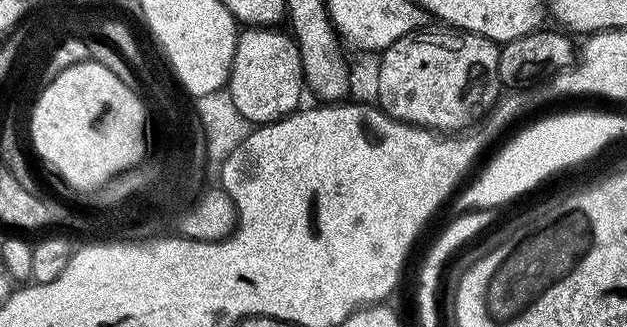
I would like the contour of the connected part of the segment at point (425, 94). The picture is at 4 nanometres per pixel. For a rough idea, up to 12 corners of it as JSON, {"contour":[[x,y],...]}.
{"contour":[[413,31],[379,54],[379,108],[445,135],[502,93],[500,45]]}

